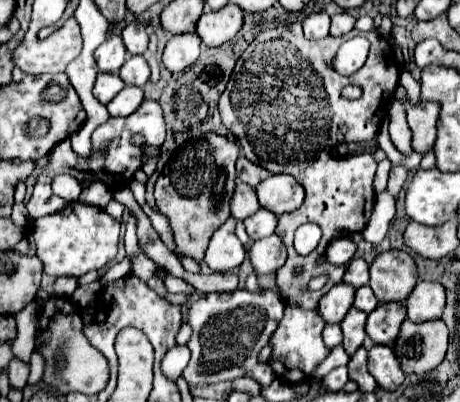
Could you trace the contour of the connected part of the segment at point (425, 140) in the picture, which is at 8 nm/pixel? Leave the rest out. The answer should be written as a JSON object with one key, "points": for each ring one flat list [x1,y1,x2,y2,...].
{"points":[[408,97,402,99,402,105,406,109,408,125,414,133,412,147,414,151,426,153,432,149,434,139,436,139,436,121,440,115,440,105,436,101,420,101,420,103,410,103]]}

